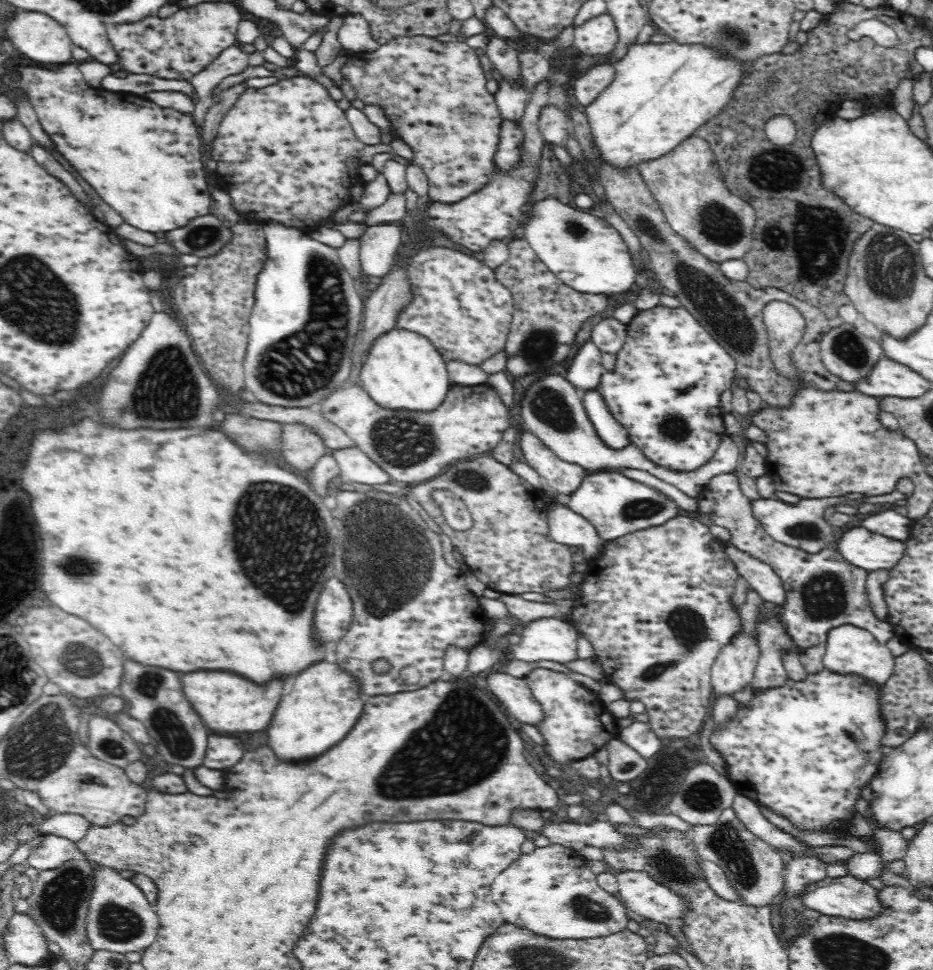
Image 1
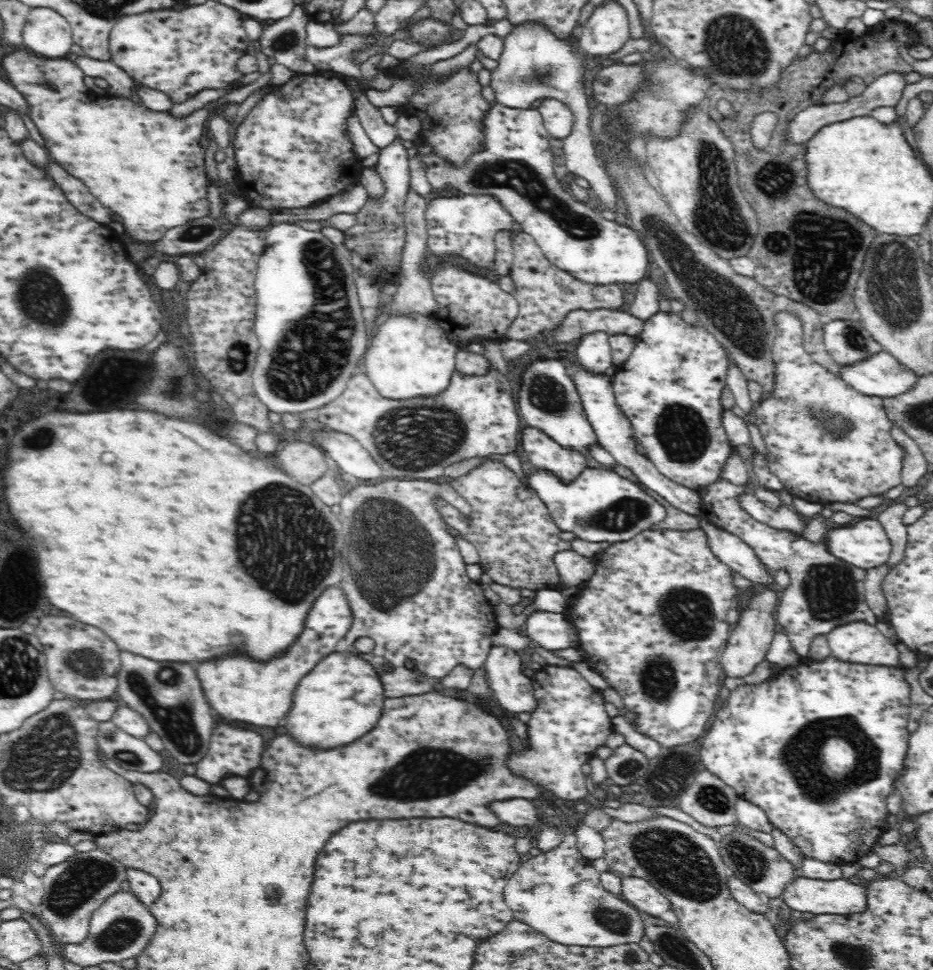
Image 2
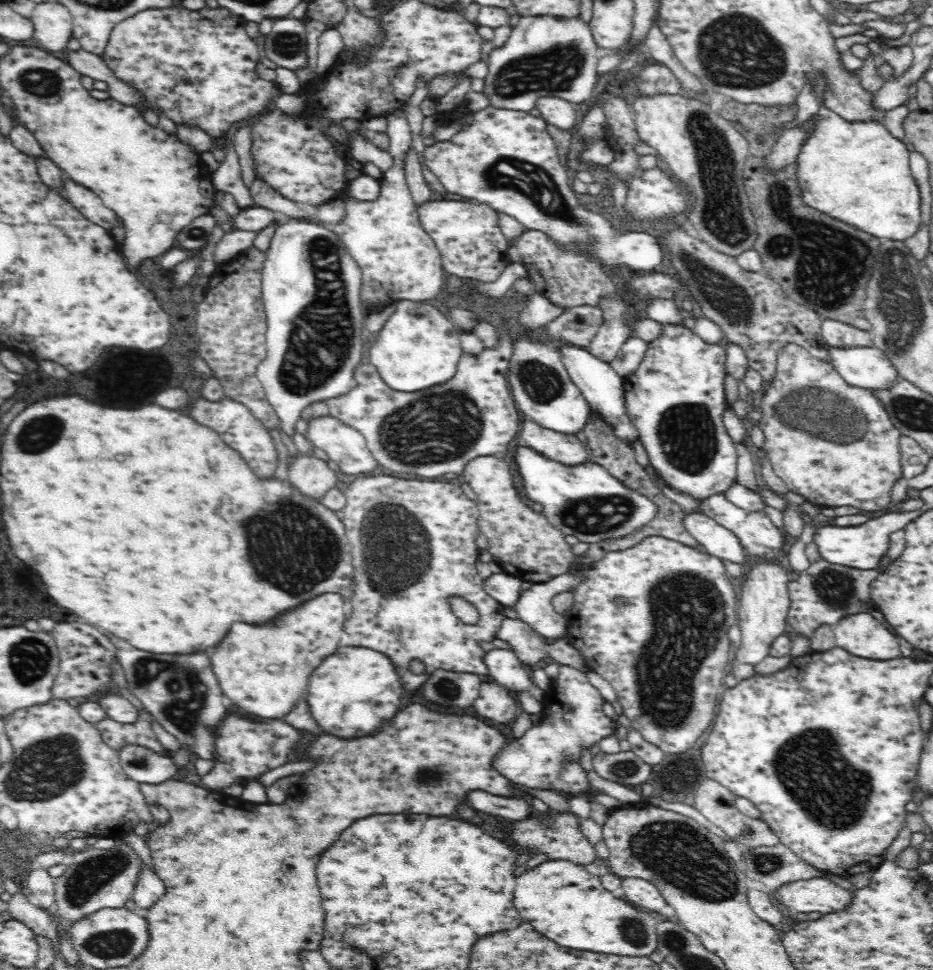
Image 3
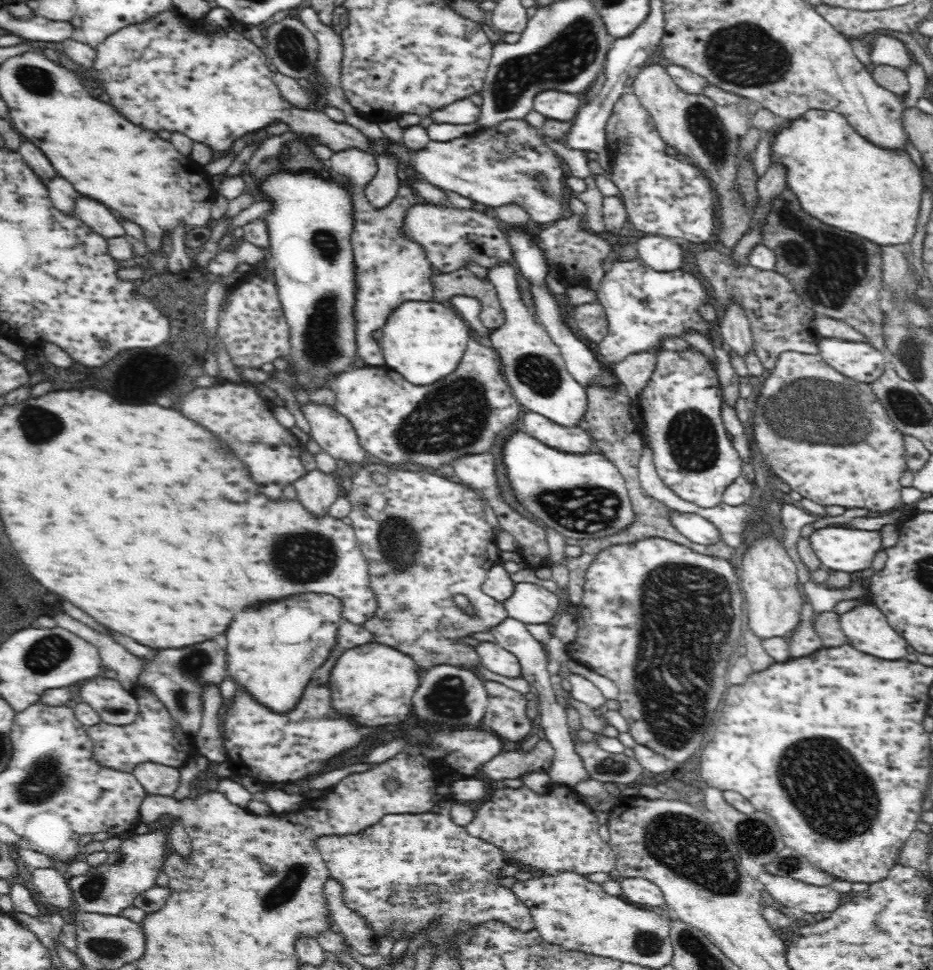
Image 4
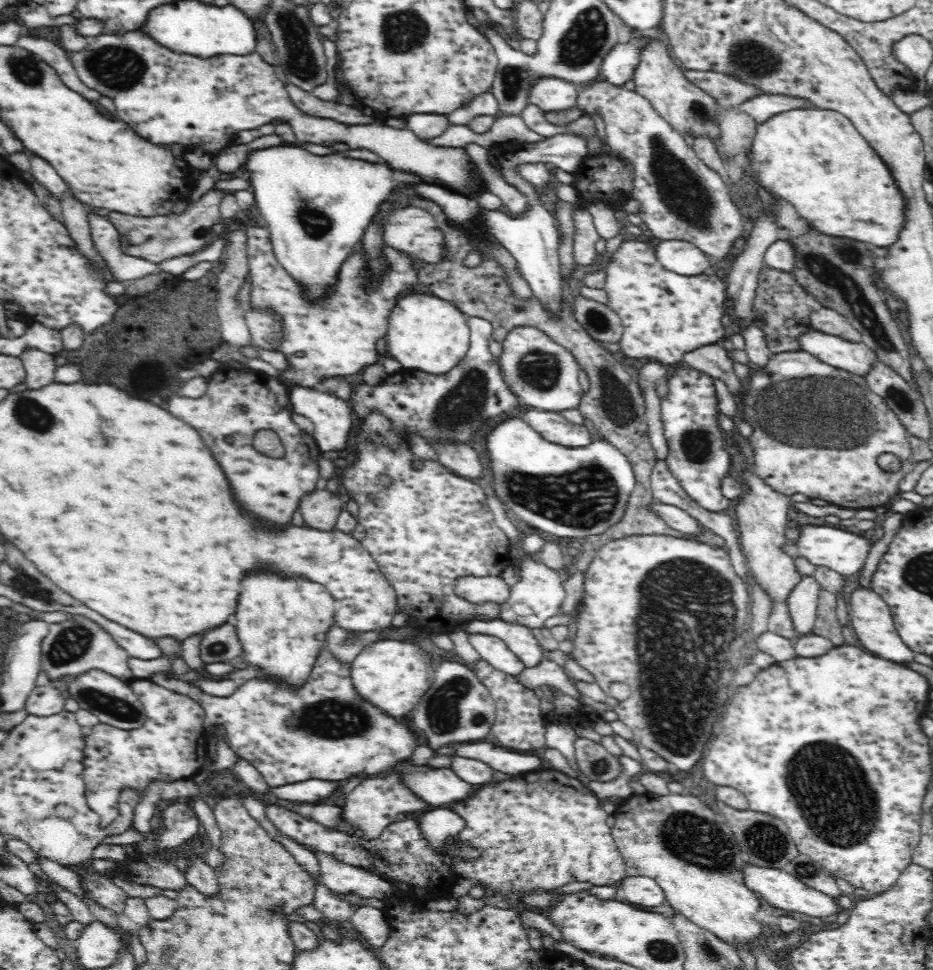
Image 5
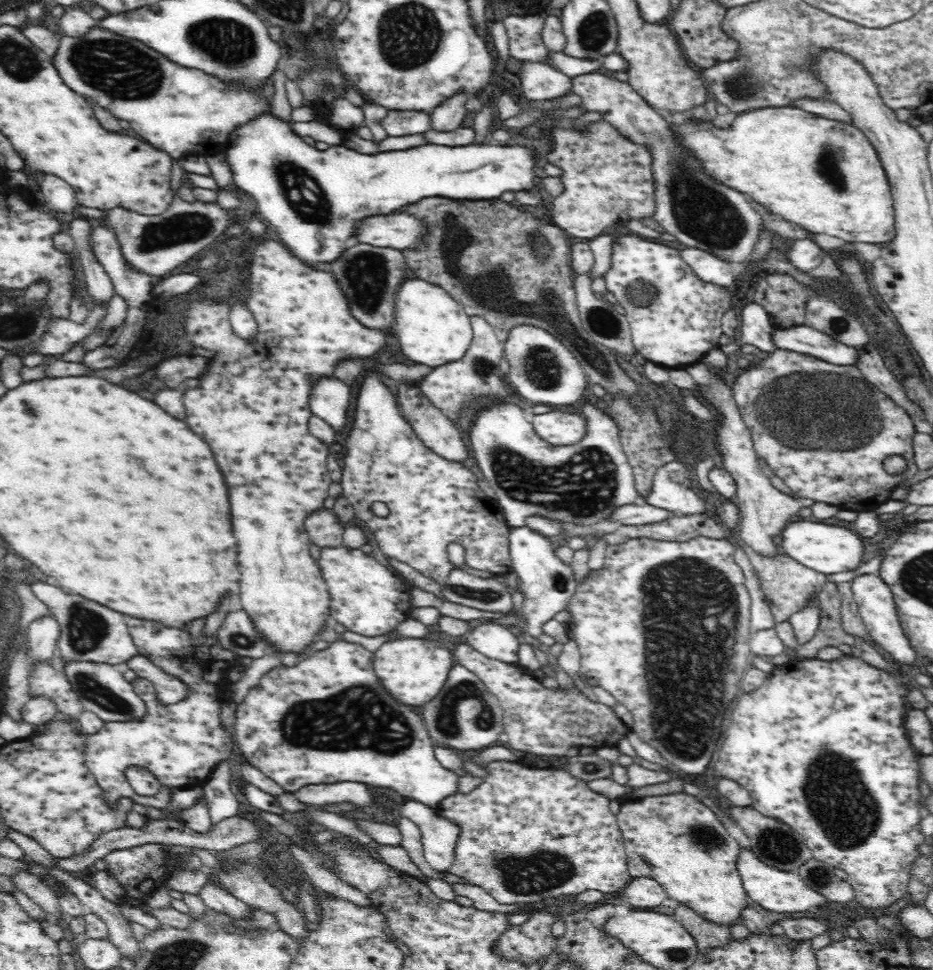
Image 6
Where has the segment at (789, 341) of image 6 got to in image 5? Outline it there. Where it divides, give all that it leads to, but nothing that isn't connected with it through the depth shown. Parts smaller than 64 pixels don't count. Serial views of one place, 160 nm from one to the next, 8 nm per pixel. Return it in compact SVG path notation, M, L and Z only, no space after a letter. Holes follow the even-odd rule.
M813 329L800 336L800 348L829 366L858 376L866 375L878 360L863 342L844 340Z

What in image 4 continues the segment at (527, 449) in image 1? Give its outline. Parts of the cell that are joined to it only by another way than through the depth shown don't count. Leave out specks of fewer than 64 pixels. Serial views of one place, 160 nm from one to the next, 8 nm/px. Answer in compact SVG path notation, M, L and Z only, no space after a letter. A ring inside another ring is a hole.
M524 414L520 428L538 438L538 442L548 444L562 452L574 452L574 454L586 454L591 452L594 446L592 438L587 430L576 426L562 427L560 424L552 423L551 420L540 414Z

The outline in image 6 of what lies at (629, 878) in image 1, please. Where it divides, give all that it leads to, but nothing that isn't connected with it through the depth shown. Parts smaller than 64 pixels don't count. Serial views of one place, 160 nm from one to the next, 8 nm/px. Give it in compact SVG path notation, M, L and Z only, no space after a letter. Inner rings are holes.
M650 877L632 878L624 888L624 899L628 902L626 905L631 908L654 908L669 897L661 884Z

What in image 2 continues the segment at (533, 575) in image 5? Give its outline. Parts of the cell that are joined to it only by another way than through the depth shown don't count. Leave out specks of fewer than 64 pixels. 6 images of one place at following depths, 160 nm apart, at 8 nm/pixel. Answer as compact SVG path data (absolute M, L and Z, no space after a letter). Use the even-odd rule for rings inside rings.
M572 549L559 552L555 556L555 565L557 566L560 581L556 590L560 590L560 592L572 587L582 586L595 573L594 560L582 556ZM534 610L526 619L526 636L546 650L578 646L576 628L563 613Z

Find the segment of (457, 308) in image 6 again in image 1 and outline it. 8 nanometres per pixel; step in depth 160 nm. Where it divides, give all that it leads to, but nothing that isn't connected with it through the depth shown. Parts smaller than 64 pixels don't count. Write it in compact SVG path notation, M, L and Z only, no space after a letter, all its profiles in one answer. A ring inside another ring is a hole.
M393 328L374 340L360 368L360 386L383 408L406 408L410 411L434 410L443 403L451 382L447 360L426 337Z

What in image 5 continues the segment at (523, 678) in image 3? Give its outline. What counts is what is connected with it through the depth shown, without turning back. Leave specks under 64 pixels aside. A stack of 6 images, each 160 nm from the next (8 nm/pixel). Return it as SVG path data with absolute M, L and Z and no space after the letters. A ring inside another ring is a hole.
M469 634L468 641L476 649L479 656L487 660L496 670L518 676L525 664L499 638L488 634Z

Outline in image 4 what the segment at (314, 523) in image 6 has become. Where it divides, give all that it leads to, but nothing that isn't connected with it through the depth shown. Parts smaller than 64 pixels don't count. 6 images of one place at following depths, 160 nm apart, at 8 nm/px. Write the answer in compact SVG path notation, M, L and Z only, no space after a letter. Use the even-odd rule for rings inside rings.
M318 471L304 472L304 476L292 484L297 492L297 499L314 516L329 514L330 505L343 495L340 483L334 475Z

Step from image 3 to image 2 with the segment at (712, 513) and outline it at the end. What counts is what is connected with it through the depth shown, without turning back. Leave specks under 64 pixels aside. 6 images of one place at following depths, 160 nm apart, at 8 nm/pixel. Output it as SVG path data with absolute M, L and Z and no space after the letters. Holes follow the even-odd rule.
M728 480L716 481L704 493L706 502L703 515L710 523L731 532L749 544L771 573L776 570L787 571L791 581L783 589L775 618L790 639L796 653L802 658L808 657L814 636L827 634L843 624L863 620L875 625L879 621L866 602L864 580L867 570L836 558L826 549L824 540L815 544L788 530L772 528L758 522L740 507L739 497L743 492L744 488Z

